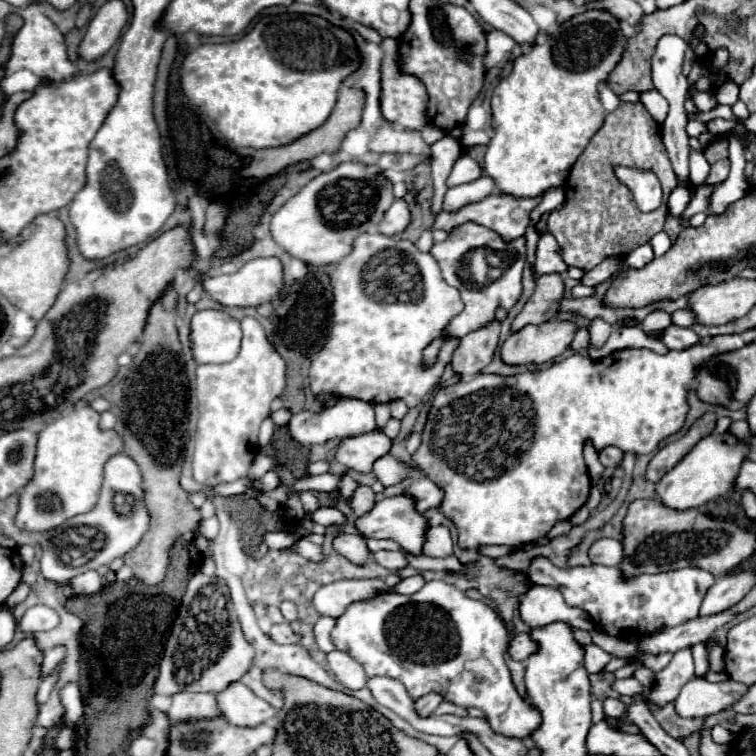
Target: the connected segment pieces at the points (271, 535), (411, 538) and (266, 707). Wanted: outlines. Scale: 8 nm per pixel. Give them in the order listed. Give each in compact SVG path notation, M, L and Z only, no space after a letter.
M288 531L267 532L263 541L267 543L269 549L277 549L277 551L291 550L297 539Z
M399 493L395 497L385 497L379 499L373 507L373 511L365 517L361 517L357 521L357 527L361 531L363 537L373 537L373 539L393 539L401 545L401 549L405 549L407 553L419 557L423 555L423 545L427 541L427 531L429 531L429 521L427 517L415 509L417 507L417 499L411 497L409 493Z
M231 683L227 691L217 693L217 699L225 719L239 727L257 727L269 721L269 717L277 715L277 709L273 705L257 697L243 683Z

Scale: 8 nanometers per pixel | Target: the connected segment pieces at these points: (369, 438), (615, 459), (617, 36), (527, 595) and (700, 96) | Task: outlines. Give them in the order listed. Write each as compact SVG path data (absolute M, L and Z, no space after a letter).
M365 433L345 439L337 447L337 461L347 469L371 473L373 463L391 451L393 441L385 433Z
M607 447L599 453L599 461L605 465L605 467L619 467L621 461L623 461L623 451L617 449L617 447Z
M587 9L561 23L561 29L549 35L543 43L515 59L513 71L493 91L493 139L485 153L485 173L491 175L501 193L515 197L535 197L551 187L561 187L567 175L585 151L591 137L601 129L607 111L599 99L599 83L605 83L615 65L621 61L627 47L627 37L621 33L617 19L609 9Z
M529 587L517 595L521 621L531 627L545 627L555 621L567 621L577 629L593 631L589 615L579 607L569 607L563 595L553 587Z
M695 93L693 95L693 103L697 105L699 111L709 111L717 105L717 99L713 93Z

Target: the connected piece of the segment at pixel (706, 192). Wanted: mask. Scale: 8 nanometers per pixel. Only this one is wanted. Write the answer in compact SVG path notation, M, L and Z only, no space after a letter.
M703 183L699 187L693 187L691 189L691 201L685 207L685 211L681 213L681 221L689 221L699 211L705 211L707 213L709 211L709 197L713 195L715 189L717 189L717 185L709 185L709 183Z

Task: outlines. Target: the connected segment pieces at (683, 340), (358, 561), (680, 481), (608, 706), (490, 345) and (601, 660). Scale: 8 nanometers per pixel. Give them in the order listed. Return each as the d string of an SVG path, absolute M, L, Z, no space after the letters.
M669 325L657 337L669 349L687 349L687 347L691 347L691 345L695 345L695 343L701 341L701 337L695 335L695 331L685 329L685 327L677 327L677 325Z
M341 533L335 537L333 545L345 559L349 559L355 565L365 565L371 559L371 551L367 551L367 543L361 535Z
M729 431L725 433L711 433L707 439L701 439L689 453L679 467L673 467L659 483L657 495L661 497L663 505L671 509L687 509L687 507L701 507L717 497L729 495L735 487L739 469L745 461L745 445Z
M605 699L603 705L605 705L603 709L605 709L605 715L607 717L619 717L623 713L623 709L625 709L619 699Z
M495 321L479 331L473 331L471 335L465 335L451 359L455 373L459 373L461 377L481 373L493 361L497 345L499 345L499 323Z
M585 645L585 667L589 673L601 675L605 671L605 665L611 661L611 655L605 653L597 645Z

